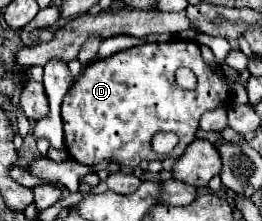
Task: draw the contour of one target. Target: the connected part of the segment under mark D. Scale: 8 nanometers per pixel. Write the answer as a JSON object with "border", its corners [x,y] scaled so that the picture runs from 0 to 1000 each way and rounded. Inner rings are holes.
{"border":[[[649,181],[458,226],[420,262],[336,290],[244,434],[237,552],[252,688],[275,724],[336,751],[435,715],[489,760],[527,760],[542,724],[679,715],[740,633],[763,525],[870,471],[870,389],[832,326],[809,326],[779,290],[756,190]],[[687,299],[710,299],[748,335],[756,389],[740,407],[702,407],[672,380],[664,326]],[[603,597],[664,597],[687,624],[664,688],[603,706],[580,679],[573,643]]]}

